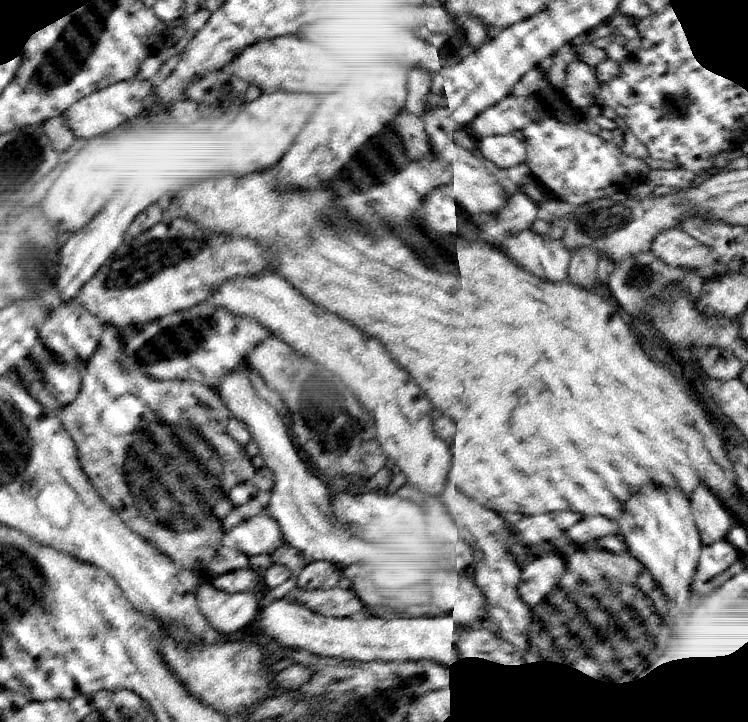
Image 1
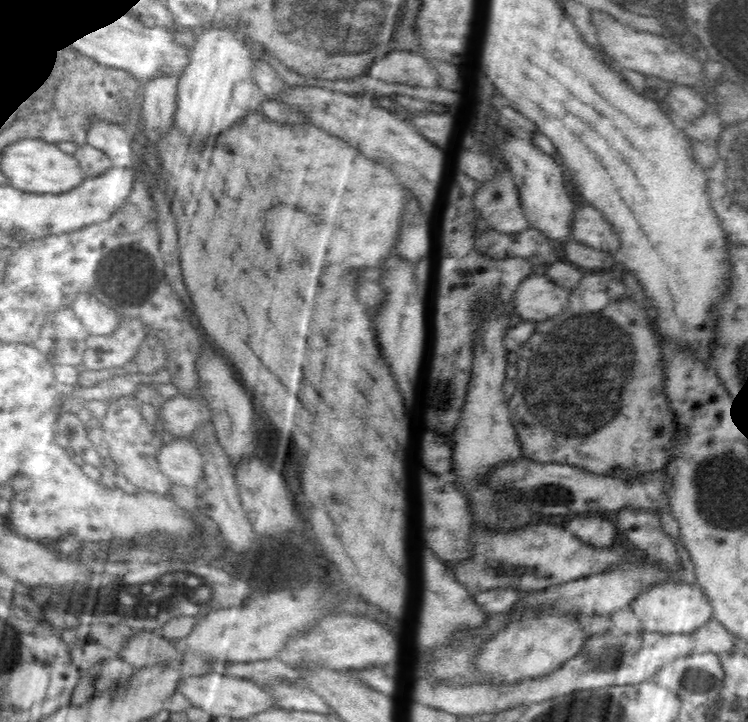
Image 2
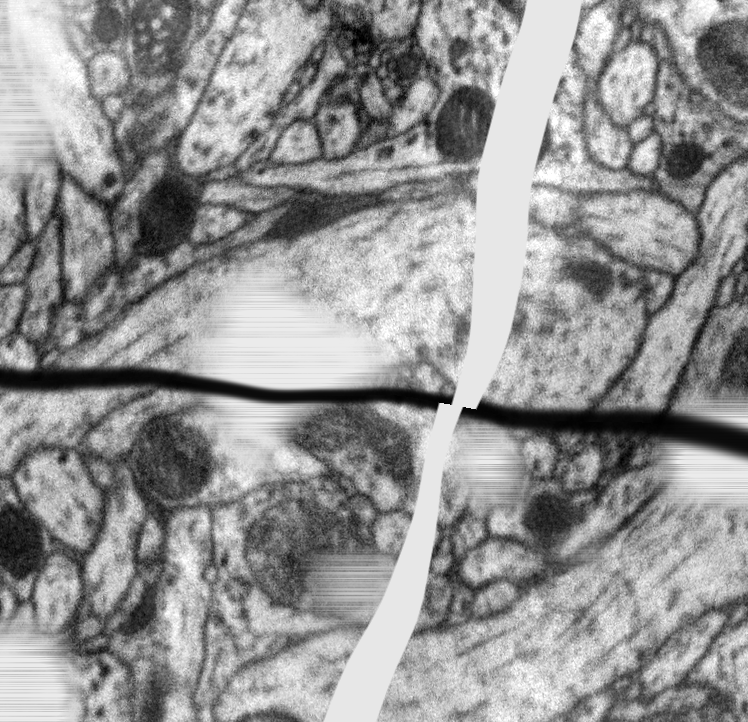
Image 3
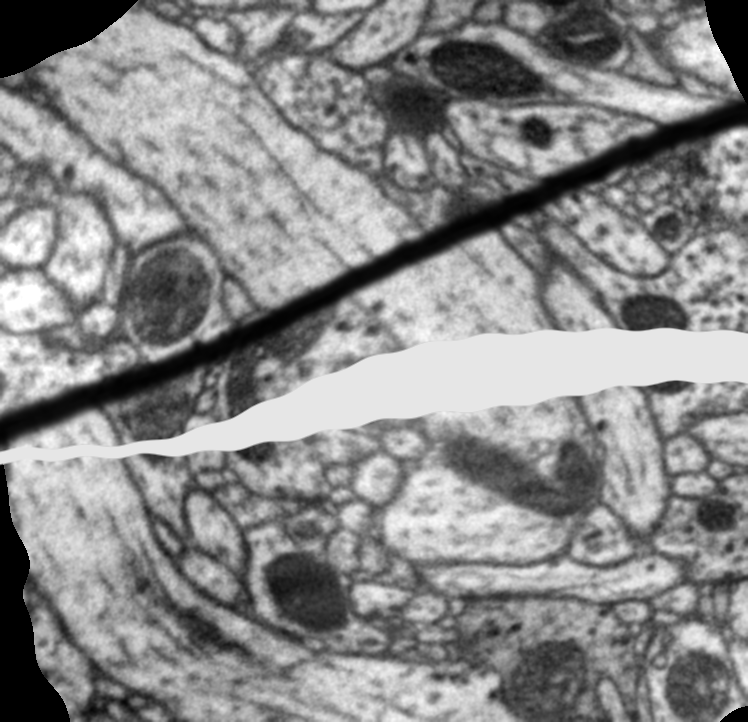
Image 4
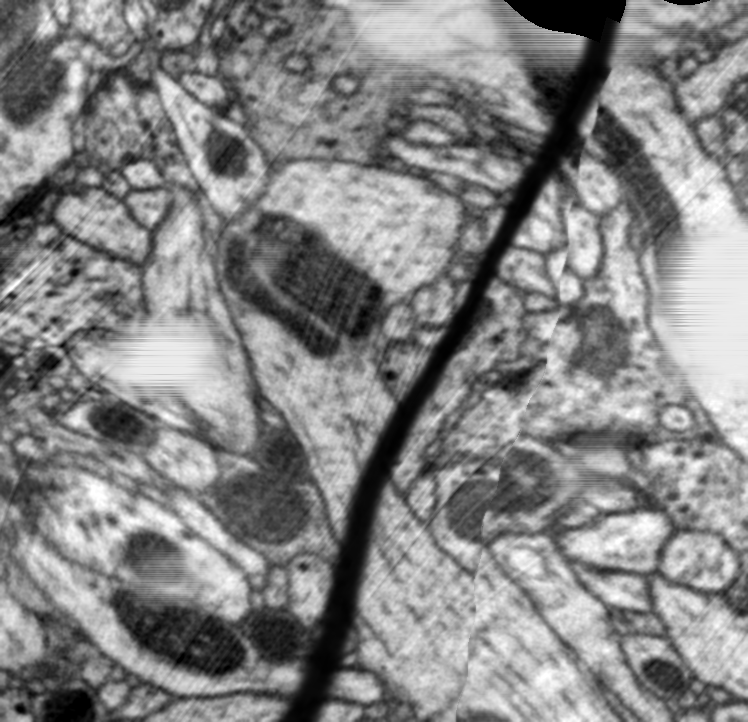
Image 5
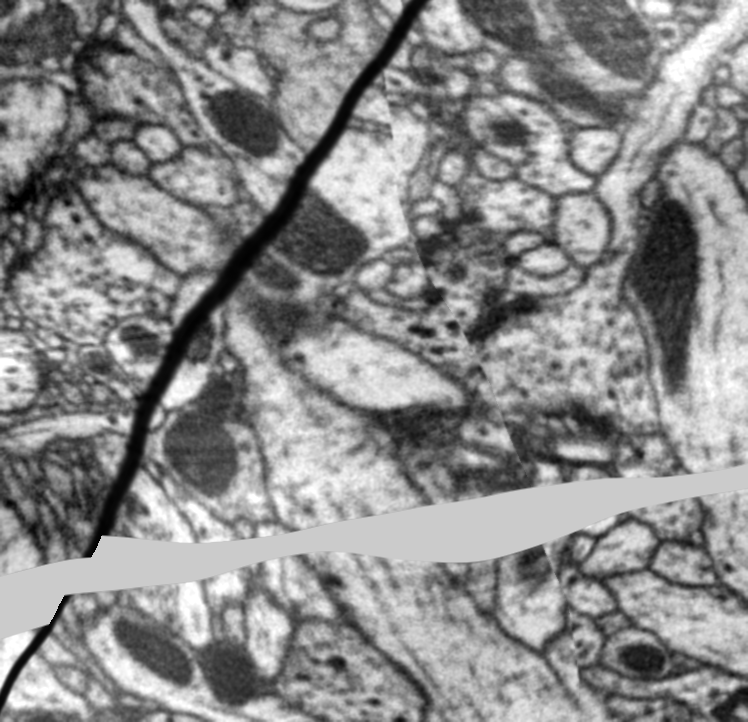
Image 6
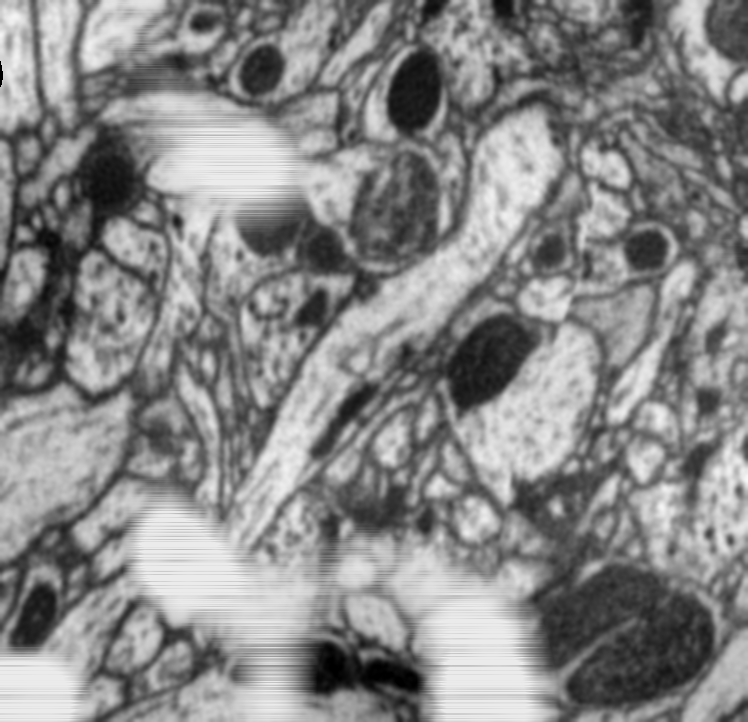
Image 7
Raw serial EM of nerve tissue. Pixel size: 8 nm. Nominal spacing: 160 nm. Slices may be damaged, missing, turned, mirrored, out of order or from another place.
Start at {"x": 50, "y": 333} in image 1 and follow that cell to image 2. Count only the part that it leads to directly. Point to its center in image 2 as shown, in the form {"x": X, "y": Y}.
{"x": 597, "y": 533}

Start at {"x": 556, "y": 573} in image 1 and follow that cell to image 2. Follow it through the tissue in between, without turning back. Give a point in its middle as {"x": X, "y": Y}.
{"x": 406, "y": 68}

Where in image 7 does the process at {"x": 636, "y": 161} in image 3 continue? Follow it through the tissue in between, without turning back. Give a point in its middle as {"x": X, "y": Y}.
{"x": 612, "y": 170}

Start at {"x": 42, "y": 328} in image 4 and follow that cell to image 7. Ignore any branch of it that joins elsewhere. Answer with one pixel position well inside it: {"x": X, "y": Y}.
{"x": 102, "y": 696}

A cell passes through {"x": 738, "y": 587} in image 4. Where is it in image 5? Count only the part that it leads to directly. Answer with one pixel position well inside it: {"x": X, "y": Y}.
{"x": 97, "y": 6}

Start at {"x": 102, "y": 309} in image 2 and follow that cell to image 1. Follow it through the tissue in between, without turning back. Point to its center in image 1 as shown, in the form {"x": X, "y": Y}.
{"x": 675, "y": 247}

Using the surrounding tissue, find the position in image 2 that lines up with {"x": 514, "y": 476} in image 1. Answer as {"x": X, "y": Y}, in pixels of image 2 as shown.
{"x": 331, "y": 174}

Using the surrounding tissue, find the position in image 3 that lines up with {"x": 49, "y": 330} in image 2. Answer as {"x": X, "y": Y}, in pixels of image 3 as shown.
{"x": 429, "y": 42}

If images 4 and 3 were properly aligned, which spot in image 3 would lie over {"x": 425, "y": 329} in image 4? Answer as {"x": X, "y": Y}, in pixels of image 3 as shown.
{"x": 391, "y": 333}

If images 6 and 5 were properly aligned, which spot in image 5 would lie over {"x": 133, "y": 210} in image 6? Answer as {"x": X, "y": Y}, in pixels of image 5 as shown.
{"x": 115, "y": 229}

